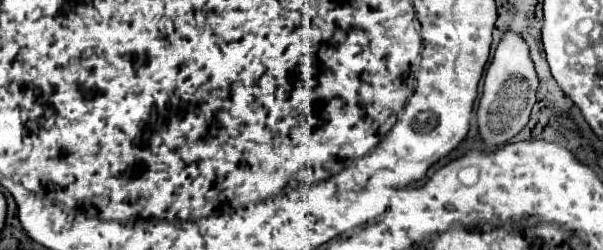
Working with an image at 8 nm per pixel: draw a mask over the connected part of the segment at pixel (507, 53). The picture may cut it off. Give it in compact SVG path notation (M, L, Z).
M505 30L497 44L495 56L487 68L483 96L477 108L479 132L485 144L491 144L491 146L505 144L527 124L527 118L535 104L537 86L539 86L539 78L537 78L533 60L529 56L527 42L521 38L519 32Z

